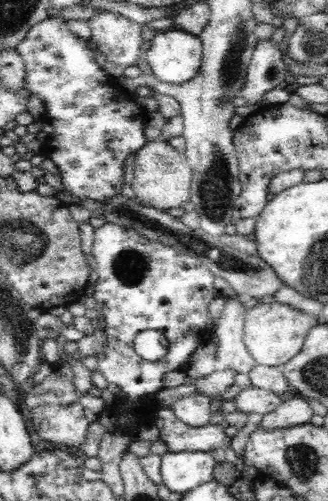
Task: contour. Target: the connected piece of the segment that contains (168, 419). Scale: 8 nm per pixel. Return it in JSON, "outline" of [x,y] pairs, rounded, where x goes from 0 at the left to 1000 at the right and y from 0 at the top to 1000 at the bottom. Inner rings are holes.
{"outline":[[[485,814],[470,836],[485,856],[485,876],[509,888],[512,902],[628,900],[701,890],[704,876],[671,846],[579,852],[530,826],[530,814]]]}

